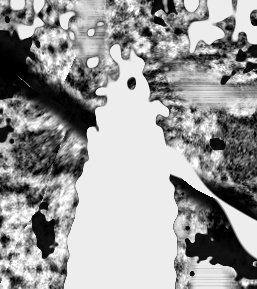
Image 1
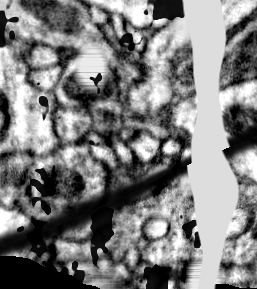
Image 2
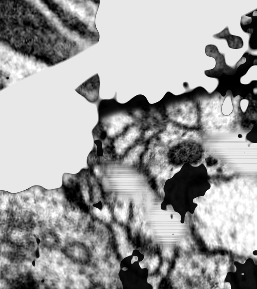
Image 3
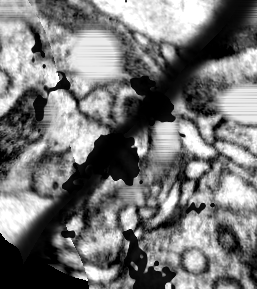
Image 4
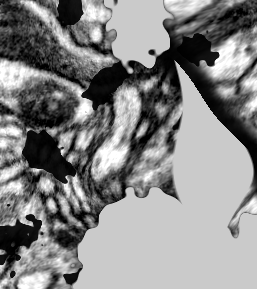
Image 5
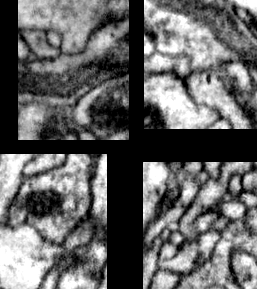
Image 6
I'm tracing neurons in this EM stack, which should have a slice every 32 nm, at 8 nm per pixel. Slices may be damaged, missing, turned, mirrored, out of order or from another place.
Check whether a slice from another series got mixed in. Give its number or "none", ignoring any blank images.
1

